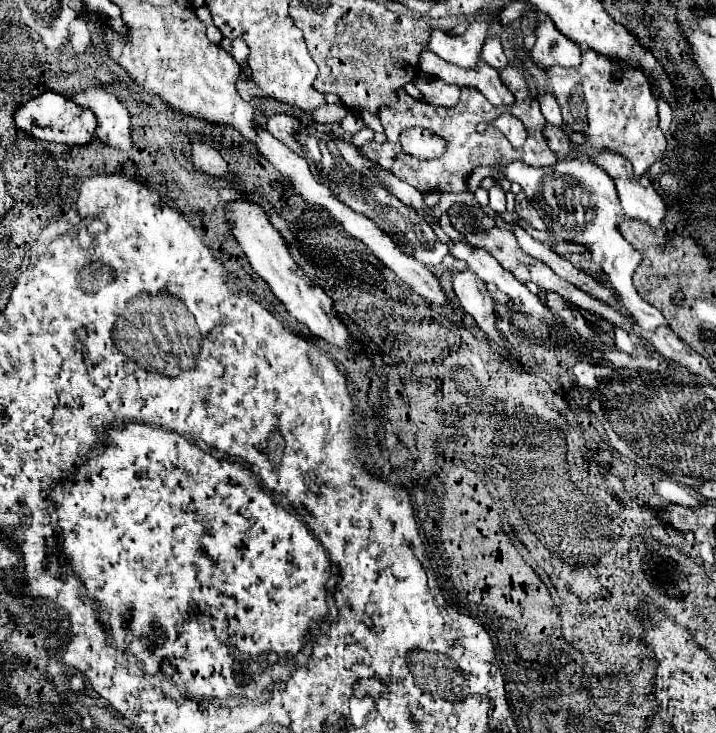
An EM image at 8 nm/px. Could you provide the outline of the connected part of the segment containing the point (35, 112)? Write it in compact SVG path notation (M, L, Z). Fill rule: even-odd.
M46 91L44 95L30 99L22 107L18 107L14 119L16 119L16 125L22 131L30 133L32 137L54 141L54 143L64 143L64 145L88 145L98 127L98 121L94 119L94 113L90 109L82 109L74 101L54 91Z

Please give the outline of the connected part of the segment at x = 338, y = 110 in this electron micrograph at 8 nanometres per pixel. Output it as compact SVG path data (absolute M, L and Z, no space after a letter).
M342 102L334 105L324 105L312 113L312 119L318 123L340 123L346 117L349 107Z

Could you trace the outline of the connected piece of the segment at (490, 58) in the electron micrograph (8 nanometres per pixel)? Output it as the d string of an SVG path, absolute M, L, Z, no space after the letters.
M488 37L486 43L484 43L484 47L482 47L480 57L482 57L488 65L492 65L494 69L498 69L498 71L502 71L502 69L506 69L506 67L510 65L508 59L506 59L506 55L504 55L504 51L502 51L500 39Z

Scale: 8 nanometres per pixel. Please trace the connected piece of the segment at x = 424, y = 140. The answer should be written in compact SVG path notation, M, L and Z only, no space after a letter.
M422 127L405 129L400 135L400 143L406 153L418 159L436 159L446 151L446 141L442 137L430 135L430 131Z

